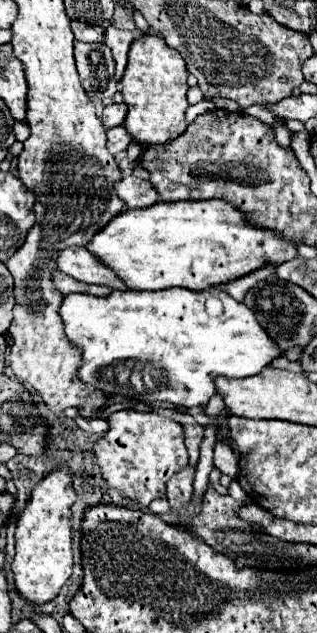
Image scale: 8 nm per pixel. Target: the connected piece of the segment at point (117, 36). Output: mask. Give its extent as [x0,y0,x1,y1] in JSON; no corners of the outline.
[106,26,142,78]

